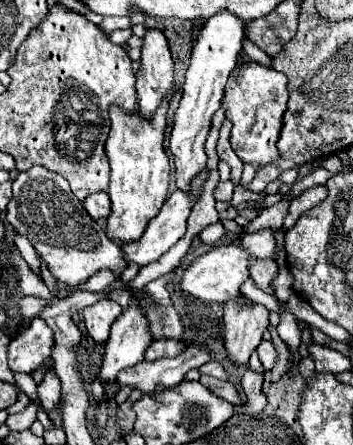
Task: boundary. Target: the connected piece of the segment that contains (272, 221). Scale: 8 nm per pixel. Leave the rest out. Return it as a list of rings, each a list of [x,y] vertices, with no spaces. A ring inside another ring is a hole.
[[[280,201],[280,203],[276,203],[276,205],[272,205],[272,207],[266,207],[266,209],[262,209],[260,211],[260,215],[254,219],[254,221],[250,221],[248,223],[248,227],[246,227],[246,233],[258,233],[258,231],[262,231],[262,229],[274,229],[274,231],[278,231],[280,227],[282,227],[282,221],[284,221],[284,217],[286,217],[286,213],[288,213],[288,201]]]

